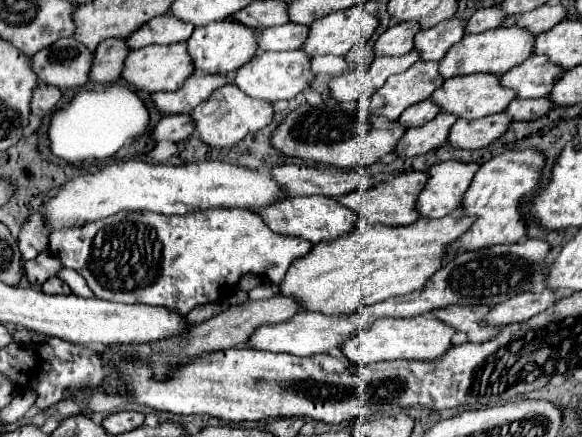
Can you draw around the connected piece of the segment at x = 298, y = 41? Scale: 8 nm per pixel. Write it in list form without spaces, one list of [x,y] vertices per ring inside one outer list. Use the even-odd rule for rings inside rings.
[[[286,23],[280,27],[268,27],[260,31],[258,43],[264,51],[292,51],[306,43],[310,27],[298,23]]]

